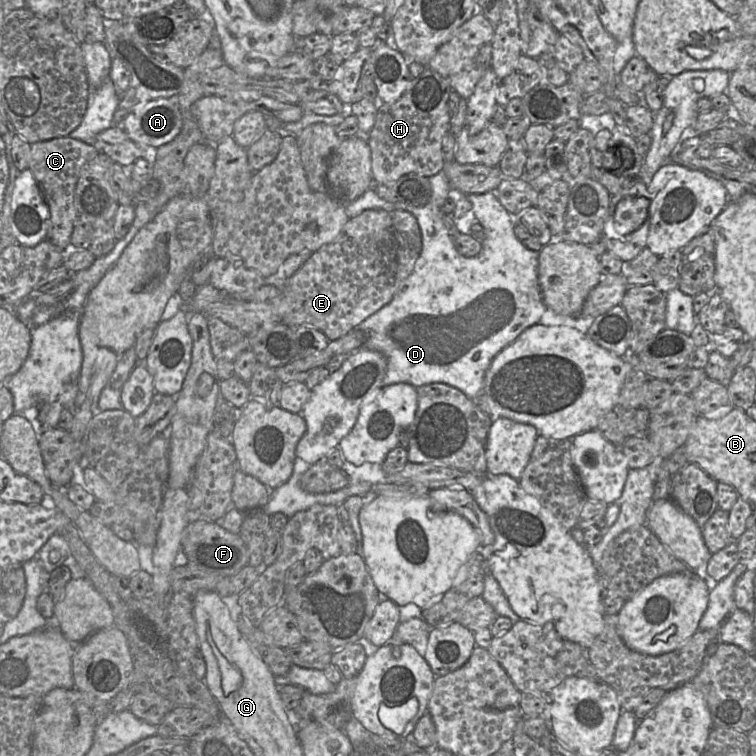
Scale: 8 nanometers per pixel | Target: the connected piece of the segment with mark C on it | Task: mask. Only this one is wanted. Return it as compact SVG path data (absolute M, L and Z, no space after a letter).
M63 136L30 144L29 169L49 207L50 228L47 241L60 249L69 249L77 219L75 188L82 167L99 153L91 144L71 136Z

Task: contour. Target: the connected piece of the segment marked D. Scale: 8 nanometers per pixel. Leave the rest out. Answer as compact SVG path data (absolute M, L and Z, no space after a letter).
M441 170L430 178L431 198L423 206L390 203L381 199L374 188L346 203L349 219L368 209L404 210L418 221L422 234L422 248L412 273L401 283L391 301L358 326L365 335L364 348L382 353L387 361L384 385L408 383L418 388L430 383L444 383L462 391L468 398L476 398L482 391L487 370L493 359L511 344L526 328L540 324L546 306L538 281L539 252L526 248L515 236L507 210L493 191L470 194L473 213L484 229L482 249L474 257L464 257L456 250L443 223L443 204L447 199L457 201L457 190L451 188Z

